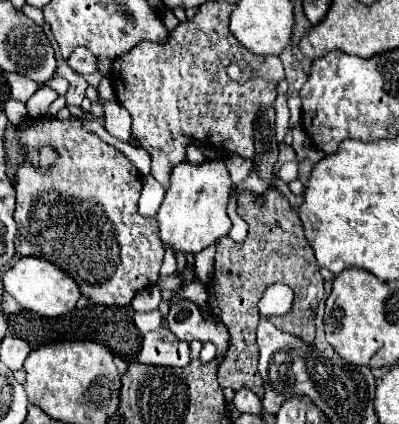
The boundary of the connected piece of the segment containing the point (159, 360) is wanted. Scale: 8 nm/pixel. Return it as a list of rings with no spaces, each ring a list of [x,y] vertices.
[[[154,330],[148,332],[142,340],[142,350],[138,354],[140,364],[154,366],[174,366],[182,368],[190,362],[190,346],[188,342],[178,340],[170,330]]]

